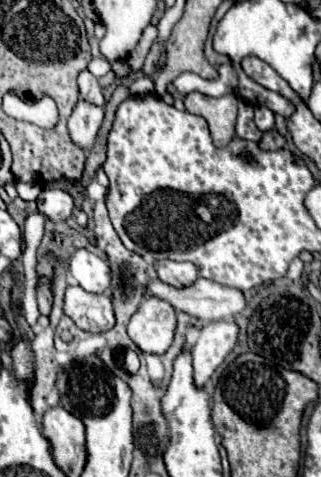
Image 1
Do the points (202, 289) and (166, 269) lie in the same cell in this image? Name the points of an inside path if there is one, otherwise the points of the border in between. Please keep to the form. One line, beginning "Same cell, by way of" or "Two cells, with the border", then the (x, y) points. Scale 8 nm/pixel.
Two cells, with the border (157, 280), (160, 280), (165, 284), (170, 284), (172, 287), (182, 288), (194, 284), (195, 280), (198, 277), (200, 277)

